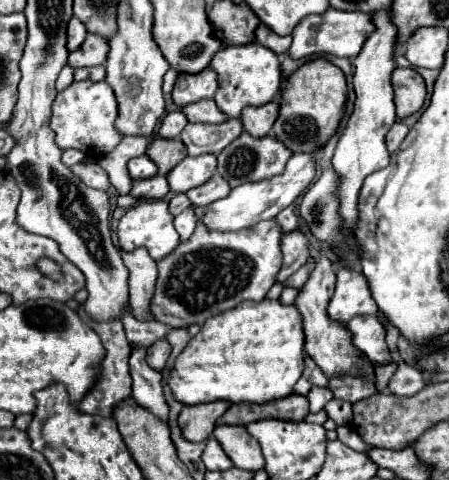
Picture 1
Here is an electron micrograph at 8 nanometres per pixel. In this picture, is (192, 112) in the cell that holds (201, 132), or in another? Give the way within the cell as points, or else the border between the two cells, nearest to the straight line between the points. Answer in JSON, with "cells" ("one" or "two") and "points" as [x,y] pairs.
{"cells":"two","points":[[189,122],[218,124],[227,121],[227,118]]}

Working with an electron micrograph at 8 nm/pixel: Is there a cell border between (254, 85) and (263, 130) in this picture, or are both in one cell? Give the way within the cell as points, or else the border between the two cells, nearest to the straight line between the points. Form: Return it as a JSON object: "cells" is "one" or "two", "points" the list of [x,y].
{"cells":"two","points":[[240,118],[241,112],[246,107],[260,106],[269,103],[271,100],[278,99]]}

